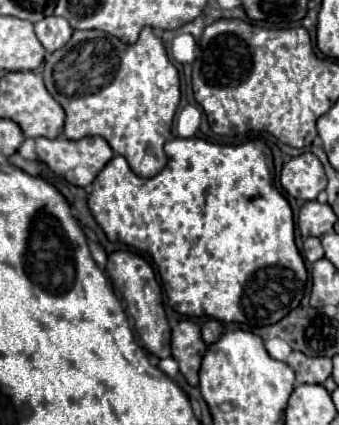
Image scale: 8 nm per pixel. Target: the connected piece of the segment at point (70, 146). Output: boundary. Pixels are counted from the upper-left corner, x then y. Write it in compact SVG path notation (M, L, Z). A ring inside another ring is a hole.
M37 137L35 145L37 145L37 157L55 175L63 177L67 183L71 183L75 187L87 187L87 185L91 185L93 179L97 177L97 173L113 157L113 149L109 147L109 143L103 137L85 137L85 139L79 139L79 141L69 141L65 137L57 137L57 139Z

